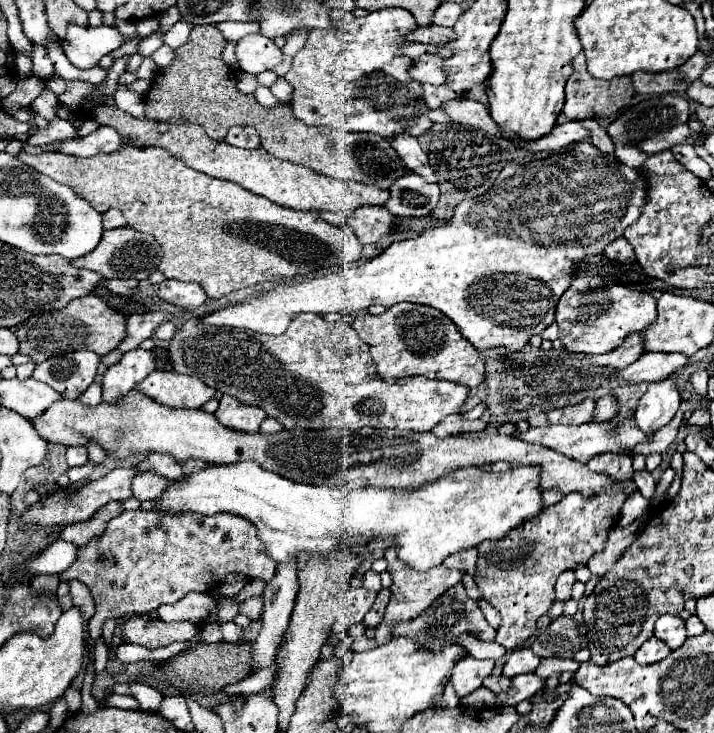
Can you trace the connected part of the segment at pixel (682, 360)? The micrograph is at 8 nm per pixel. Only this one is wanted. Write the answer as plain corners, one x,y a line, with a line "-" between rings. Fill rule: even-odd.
645,353
625,369
617,369
617,377
627,383
659,381
687,363
687,355
679,353

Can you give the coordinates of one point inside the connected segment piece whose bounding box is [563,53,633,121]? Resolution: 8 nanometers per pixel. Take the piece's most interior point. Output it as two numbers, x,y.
586,96

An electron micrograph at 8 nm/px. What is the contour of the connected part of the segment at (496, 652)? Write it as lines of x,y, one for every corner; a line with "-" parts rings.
461,635
459,643
467,649
467,653
471,653
477,659
501,659
505,655
505,647
501,647
499,643
483,643
483,641
475,641
473,635

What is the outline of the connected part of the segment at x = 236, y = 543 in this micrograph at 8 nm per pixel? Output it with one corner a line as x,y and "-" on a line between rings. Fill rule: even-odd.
123,511
121,527
113,521
95,543
79,549
77,561
59,575
61,581
83,581
95,601
89,635
95,641
107,619
143,615
163,603
175,603
191,591
209,591
227,573
271,581
275,561
259,547
255,527
235,515
163,515
159,511

